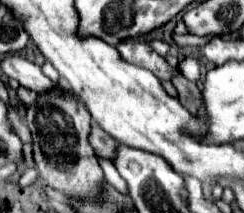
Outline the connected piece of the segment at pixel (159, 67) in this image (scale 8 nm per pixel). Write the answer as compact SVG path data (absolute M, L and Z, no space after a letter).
M130 40L130 42L120 42L116 48L118 48L122 60L150 70L160 80L170 80L170 76L174 74L174 68L170 68L166 58L162 58L158 52L154 52L148 42Z

